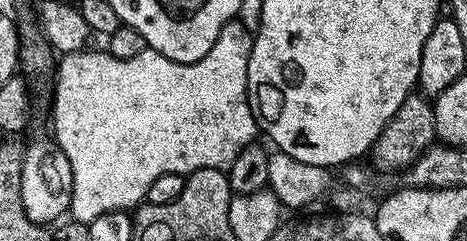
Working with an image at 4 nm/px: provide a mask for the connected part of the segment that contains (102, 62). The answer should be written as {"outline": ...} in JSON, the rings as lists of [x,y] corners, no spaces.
{"outline":[[[236,19],[225,23],[225,27],[221,27],[221,35],[217,35],[217,43],[213,43],[213,47],[209,47],[209,51],[200,61],[193,63],[177,63],[173,59],[161,55],[157,50],[149,48],[141,51],[141,55],[133,55],[133,59],[117,59],[106,51],[65,53],[58,58],[57,68],[53,73],[53,78],[55,77],[55,134],[53,134],[53,140],[65,153],[65,159],[69,159],[69,167],[73,171],[73,195],[69,210],[72,222],[85,225],[85,217],[92,221],[97,219],[97,215],[105,215],[118,209],[134,210],[146,198],[153,179],[161,179],[161,175],[169,175],[170,173],[186,175],[198,169],[226,171],[230,169],[233,159],[237,159],[237,155],[241,155],[244,147],[256,140],[255,116],[249,107],[249,99],[247,98],[247,72],[249,71],[253,33],[250,28],[247,30],[241,22],[242,20]]]}

